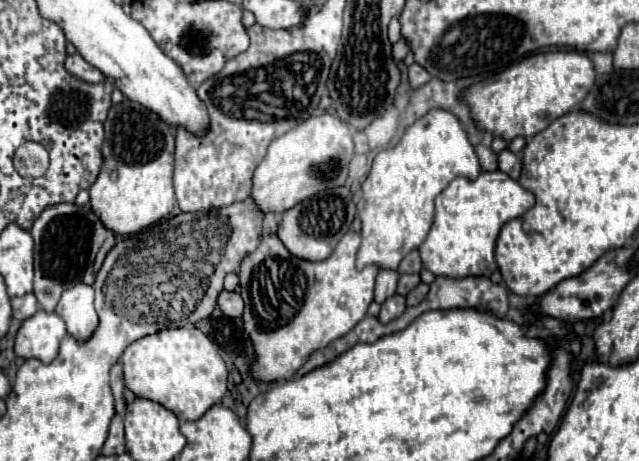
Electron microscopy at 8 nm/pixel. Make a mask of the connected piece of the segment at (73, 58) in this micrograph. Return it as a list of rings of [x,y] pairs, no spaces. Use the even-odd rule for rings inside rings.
[[[78,53],[68,55],[68,59],[66,59],[66,71],[70,71],[70,75],[74,75],[76,79],[82,79],[86,83],[100,83],[104,79],[102,71],[98,71],[94,65],[86,63],[82,59],[82,55],[78,55]]]

